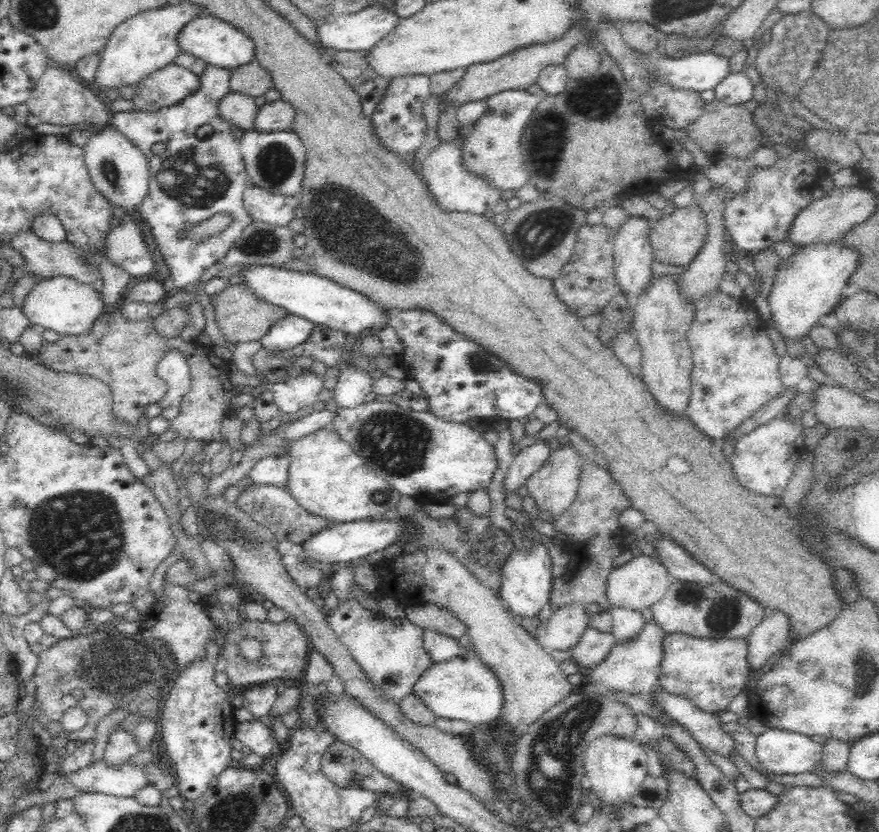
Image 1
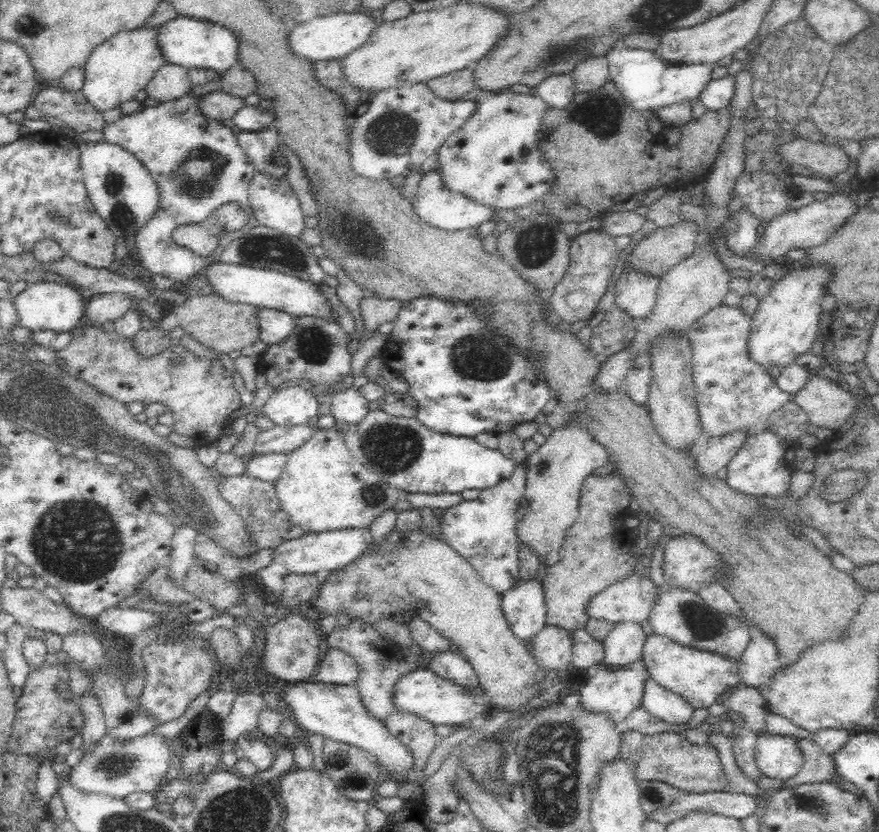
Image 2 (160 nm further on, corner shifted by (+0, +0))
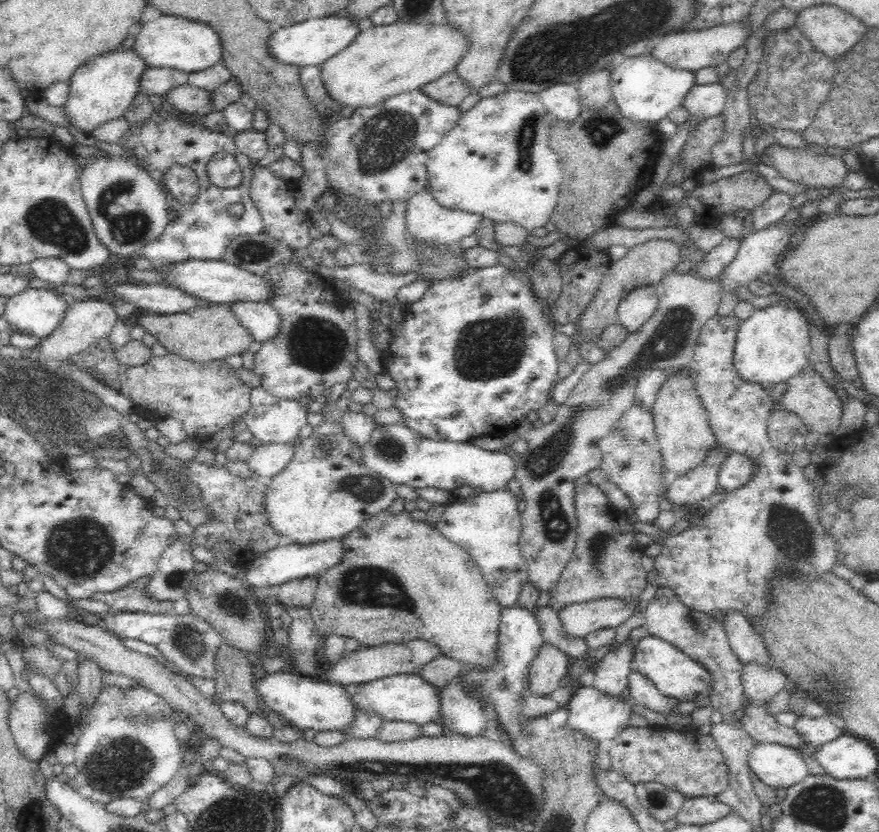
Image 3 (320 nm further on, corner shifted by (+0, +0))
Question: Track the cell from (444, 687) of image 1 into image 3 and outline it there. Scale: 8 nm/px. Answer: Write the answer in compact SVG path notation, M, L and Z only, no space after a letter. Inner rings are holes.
M419 674L386 676L382 679L358 684L354 693L349 694L348 692L348 695L350 695L350 701L352 701L352 705L354 705L354 712L370 711L370 714L376 713L376 715L380 715L382 722L406 721L422 725L427 722L432 722L432 720L436 720L436 718L440 717L439 708L441 707L441 702L438 699L438 694L436 694L436 690L430 685L430 683L424 680L424 678L420 678Z

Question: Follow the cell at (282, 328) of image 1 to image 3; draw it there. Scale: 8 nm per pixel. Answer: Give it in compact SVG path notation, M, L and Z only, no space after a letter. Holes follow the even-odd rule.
M238 300L229 307L234 317L248 329L253 340L263 343L278 334L280 315L270 303L263 300Z

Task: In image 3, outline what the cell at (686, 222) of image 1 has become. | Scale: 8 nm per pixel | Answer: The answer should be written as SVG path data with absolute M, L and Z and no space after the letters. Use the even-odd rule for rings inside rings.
M649 240L648 242L633 246L625 256L617 261L611 261L610 268L603 276L602 282L592 302L584 308L580 318L574 322L575 334L570 336L573 345L578 348L584 342L595 344L596 339L606 327L616 323L617 306L622 298L632 289L653 285L660 282L665 274L672 272L680 262L680 249L671 240Z

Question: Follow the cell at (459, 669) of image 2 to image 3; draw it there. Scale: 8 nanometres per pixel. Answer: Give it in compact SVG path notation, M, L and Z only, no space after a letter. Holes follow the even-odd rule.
M454 678L441 693L440 721L447 733L468 738L484 736L487 723L478 699L468 695L468 689Z

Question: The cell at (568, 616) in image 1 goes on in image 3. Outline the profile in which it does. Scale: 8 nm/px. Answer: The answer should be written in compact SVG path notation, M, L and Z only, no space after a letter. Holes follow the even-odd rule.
M543 643L538 656L532 661L526 678L528 690L540 697L550 697L560 687L558 683L568 674L570 658L565 652Z

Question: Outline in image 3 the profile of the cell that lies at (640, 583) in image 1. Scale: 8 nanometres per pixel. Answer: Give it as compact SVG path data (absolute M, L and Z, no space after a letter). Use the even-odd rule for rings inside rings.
M596 599L574 603L557 612L558 619L570 638L584 639L590 632L601 628L616 628L626 622L636 608L636 603L622 599Z

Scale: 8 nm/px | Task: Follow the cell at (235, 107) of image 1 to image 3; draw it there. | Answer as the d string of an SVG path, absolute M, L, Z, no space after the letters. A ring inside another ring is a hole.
M188 83L174 86L161 96L168 100L174 108L177 108L181 114L188 112L205 116L210 113L211 91L190 86Z

